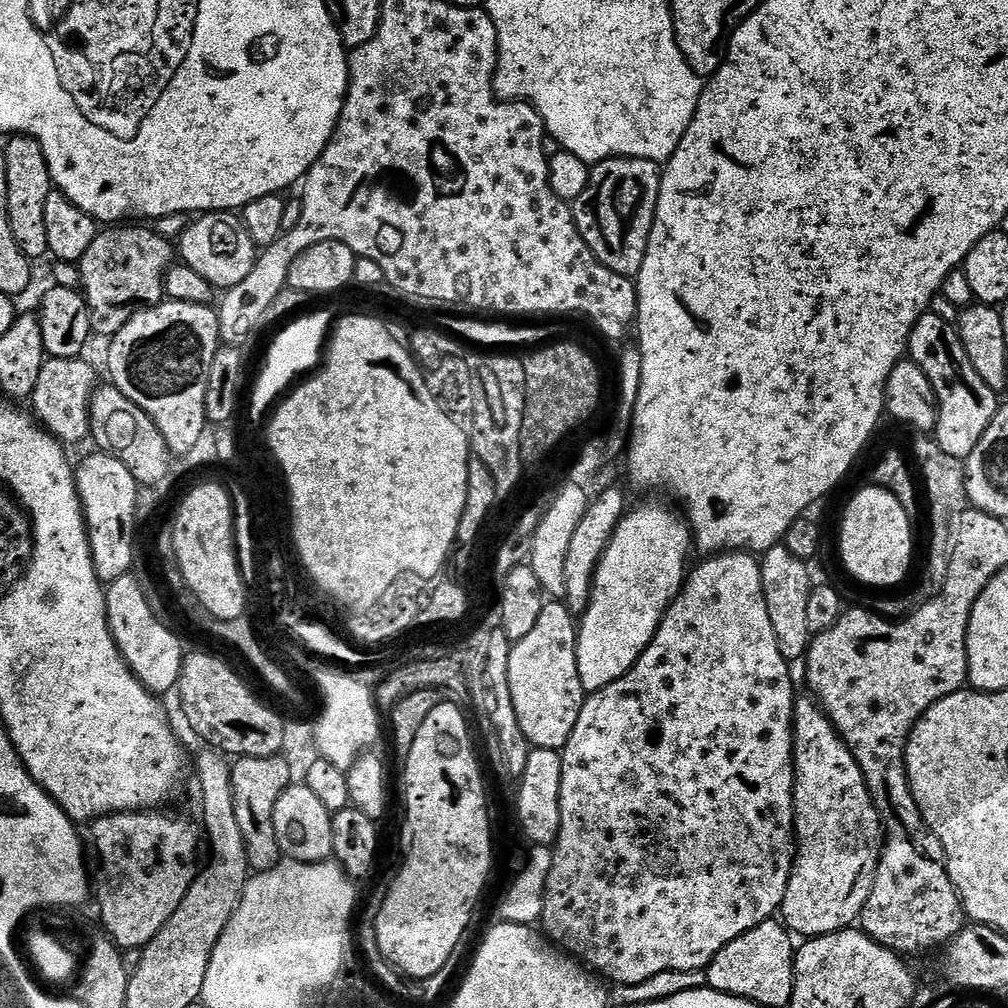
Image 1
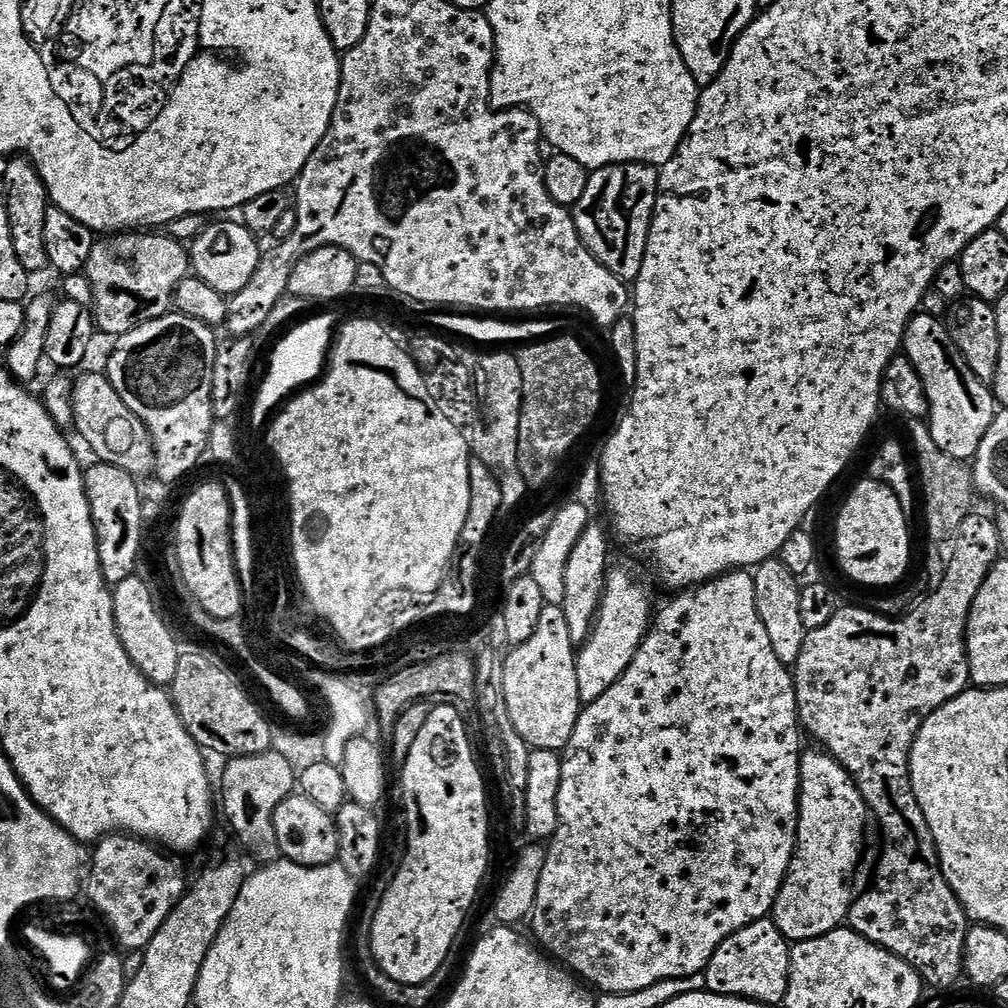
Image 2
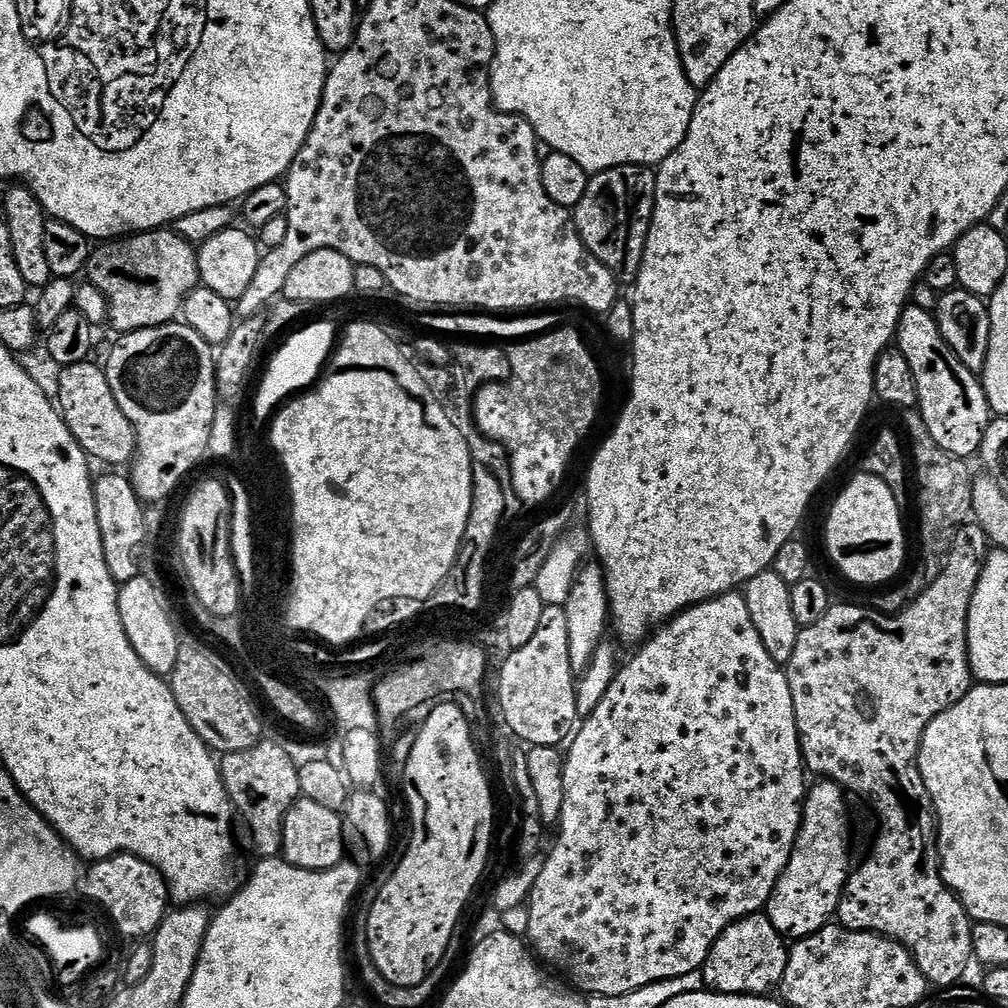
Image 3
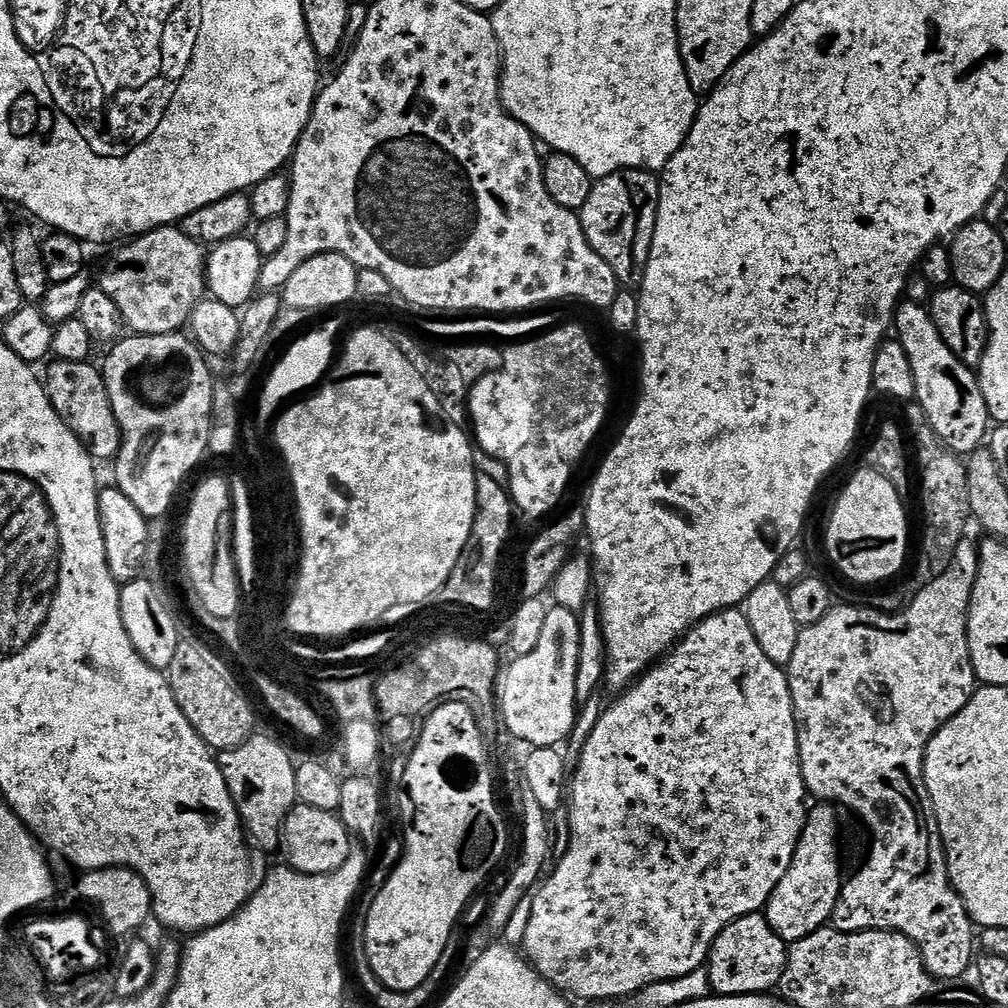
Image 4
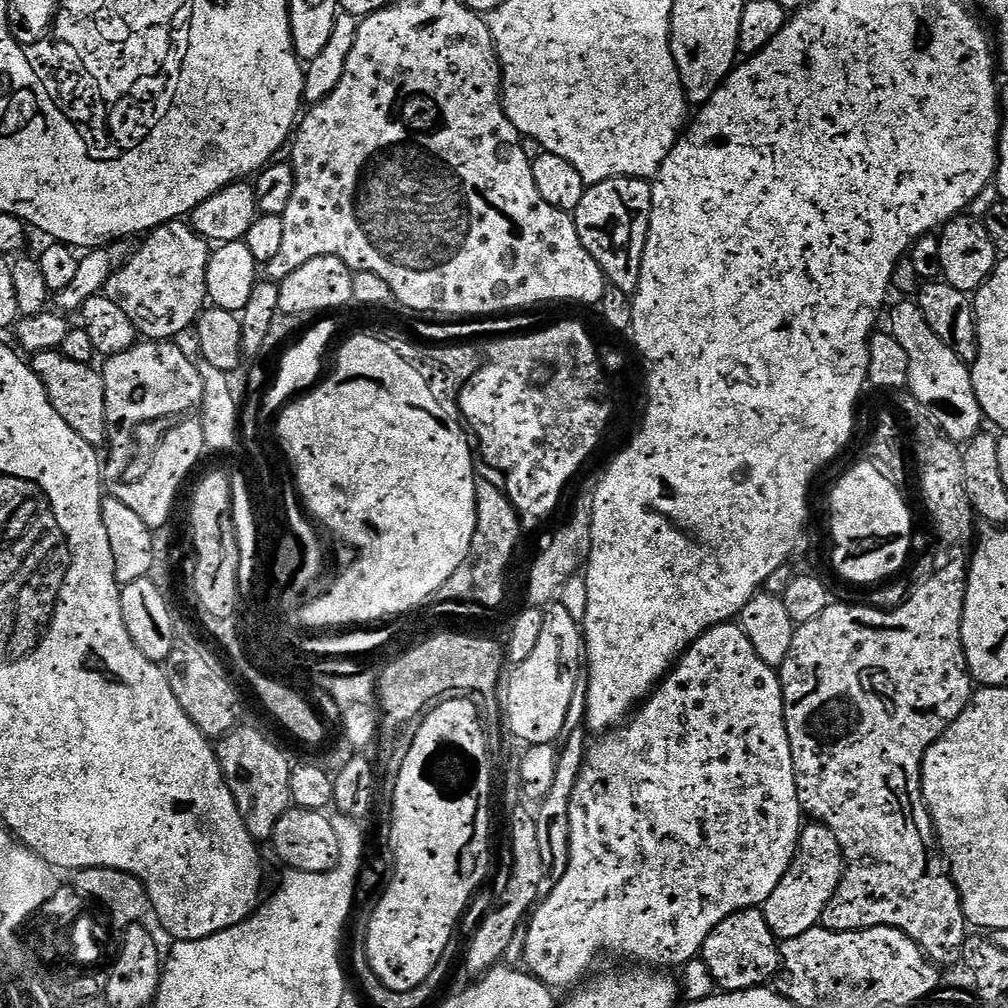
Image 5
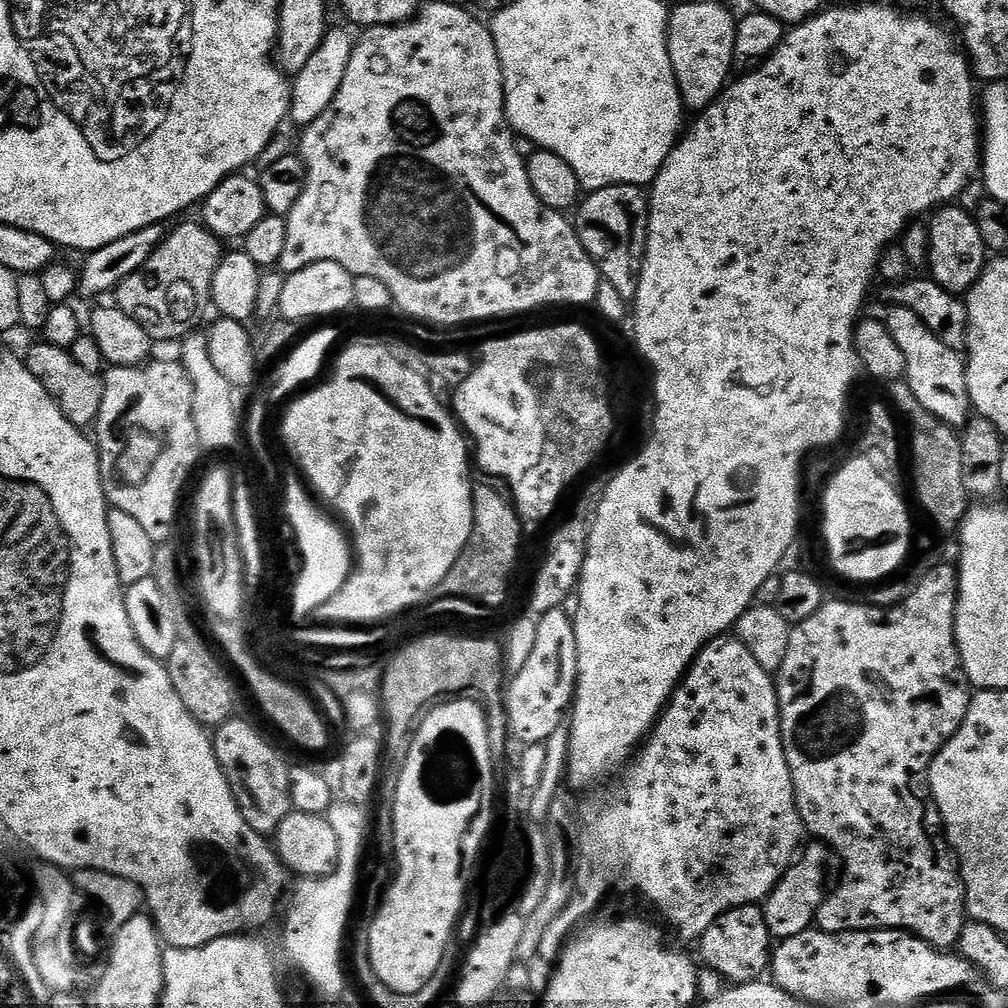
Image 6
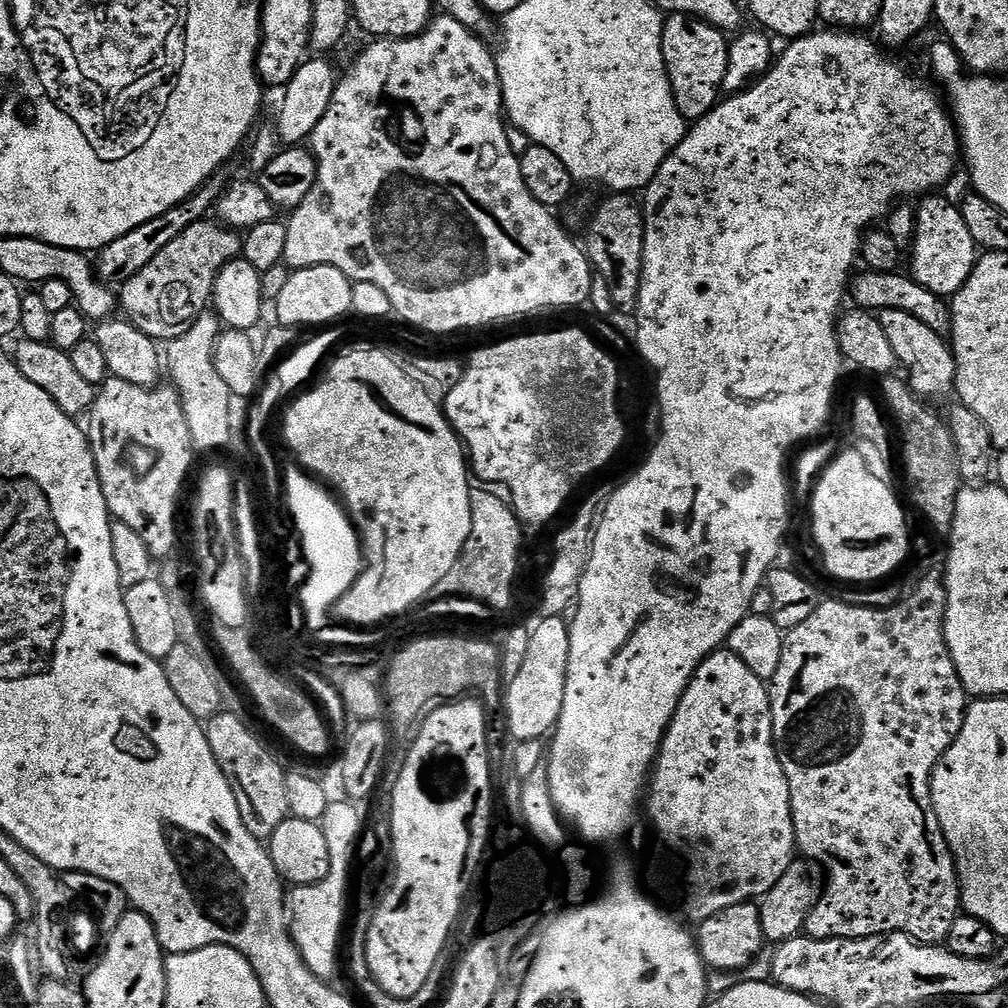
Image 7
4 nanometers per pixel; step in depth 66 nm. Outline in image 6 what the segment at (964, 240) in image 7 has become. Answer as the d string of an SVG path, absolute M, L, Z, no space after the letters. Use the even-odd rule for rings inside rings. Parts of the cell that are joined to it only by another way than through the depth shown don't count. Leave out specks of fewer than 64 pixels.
M960 206L941 207L931 217L933 220L928 233L927 267L932 268L931 279L938 281L946 290L964 294L976 285L977 278L983 274L990 260L990 250L984 245L975 215L964 208L956 207Z

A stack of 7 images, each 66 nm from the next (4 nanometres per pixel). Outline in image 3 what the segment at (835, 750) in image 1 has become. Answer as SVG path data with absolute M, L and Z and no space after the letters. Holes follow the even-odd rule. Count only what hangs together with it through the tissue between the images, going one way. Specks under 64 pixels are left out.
M821 779L816 783L820 784L813 788L811 785L804 797L804 816L800 819L796 849L792 851L790 862L766 905L770 923L779 930L781 936L792 942L829 927L831 920L828 919L831 916L833 919L840 911L840 899L844 896L853 867L849 797L845 789L833 780Z

